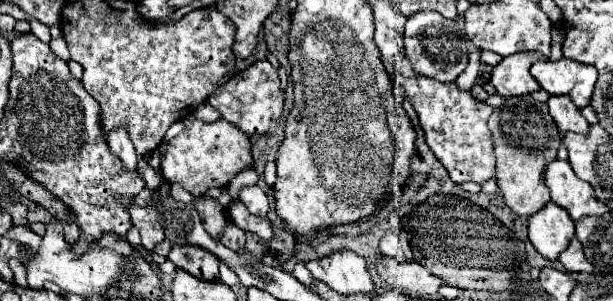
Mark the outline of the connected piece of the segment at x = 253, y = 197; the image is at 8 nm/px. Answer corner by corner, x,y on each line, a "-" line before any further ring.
244,186
238,192
238,200
246,206
246,210
250,210
250,214
254,216
266,216
268,214
268,198
262,192
262,188
258,186

